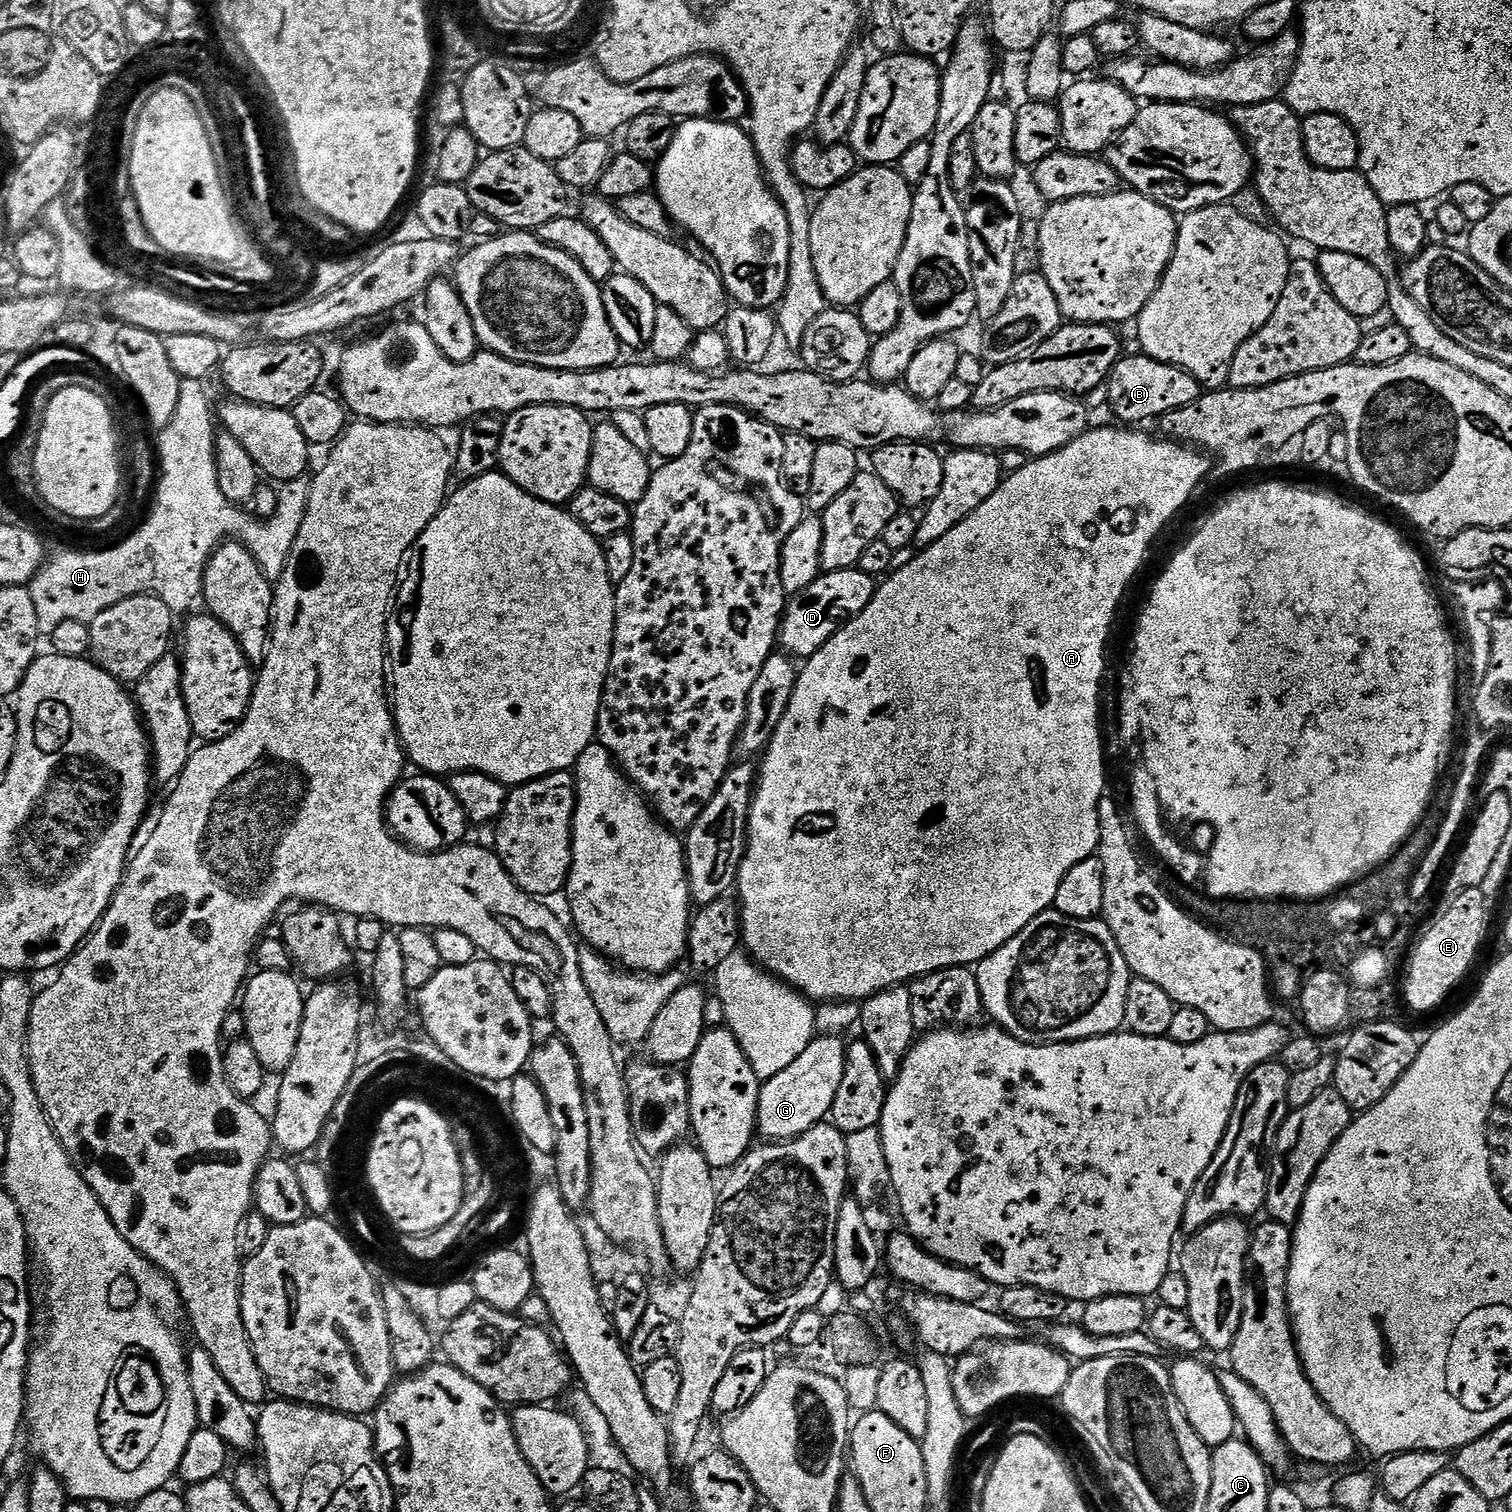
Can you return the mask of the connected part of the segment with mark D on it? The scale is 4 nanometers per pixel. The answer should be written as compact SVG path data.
M859 566L839 568L833 572L821 571L810 586L795 593L785 603L784 615L780 617L779 647L796 658L814 655L836 631L870 606L877 587L877 577L866 574Z

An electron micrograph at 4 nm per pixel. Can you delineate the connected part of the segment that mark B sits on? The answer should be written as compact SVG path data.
M1143 354L1125 355L1112 368L1112 375L1106 381L1108 404L1117 416L1117 421L1136 426L1139 420L1152 420L1165 416L1167 412L1190 406L1202 395L1202 385L1185 368L1166 362L1158 362Z

